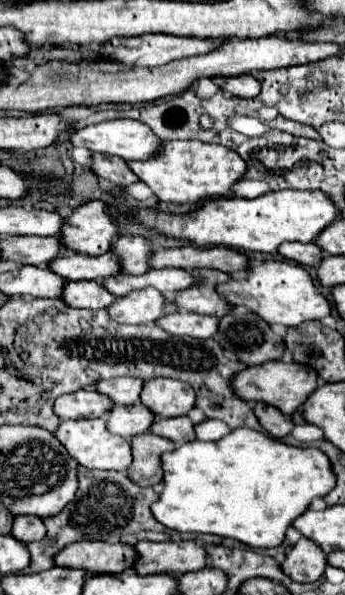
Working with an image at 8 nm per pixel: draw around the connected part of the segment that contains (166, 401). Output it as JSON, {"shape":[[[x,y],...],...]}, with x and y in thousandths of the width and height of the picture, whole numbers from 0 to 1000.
{"shape":[[[458,634],[417,644],[406,674],[458,701],[522,701],[562,684],[568,661],[545,644]]]}

